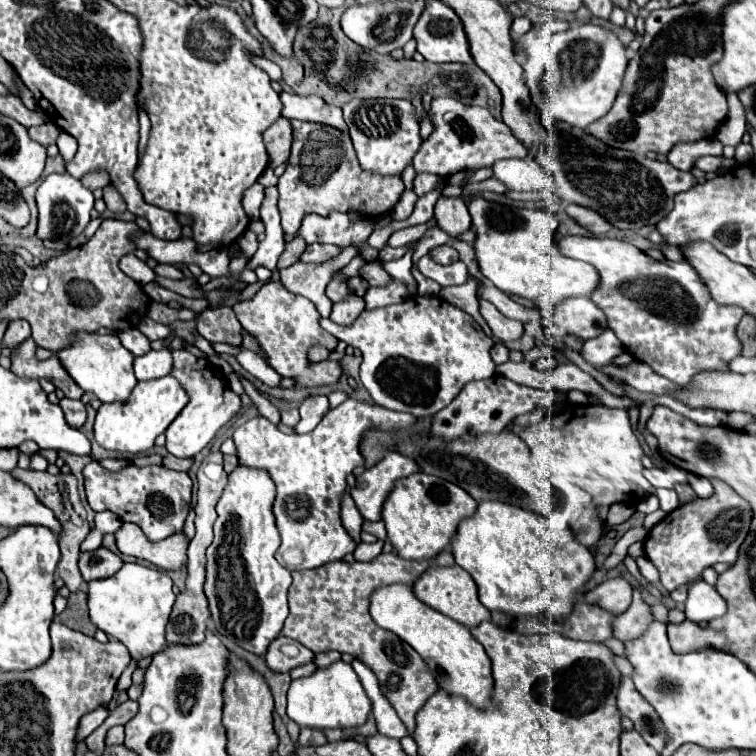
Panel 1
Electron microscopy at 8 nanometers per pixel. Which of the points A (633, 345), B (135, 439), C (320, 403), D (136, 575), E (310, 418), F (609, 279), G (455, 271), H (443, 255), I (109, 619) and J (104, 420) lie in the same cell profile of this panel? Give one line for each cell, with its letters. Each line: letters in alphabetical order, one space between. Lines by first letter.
A F
B J
C E
D I
G
H

